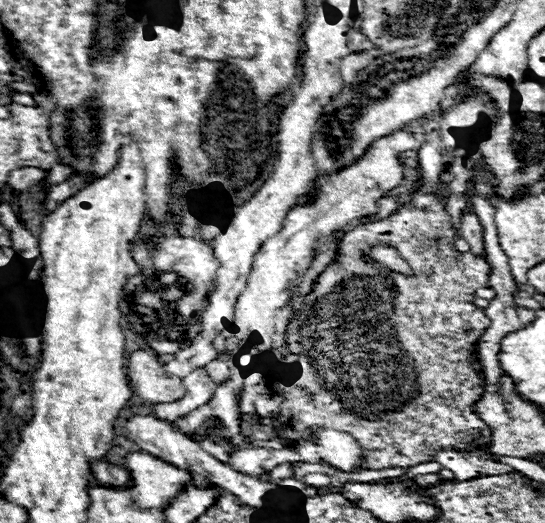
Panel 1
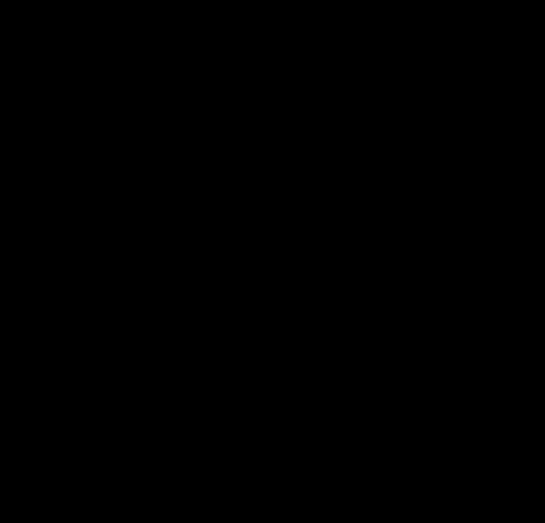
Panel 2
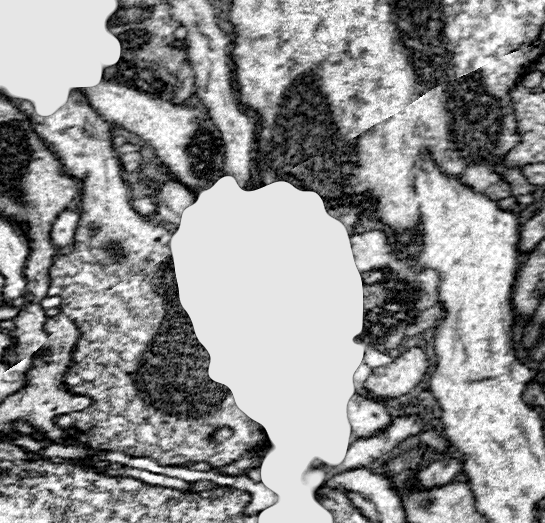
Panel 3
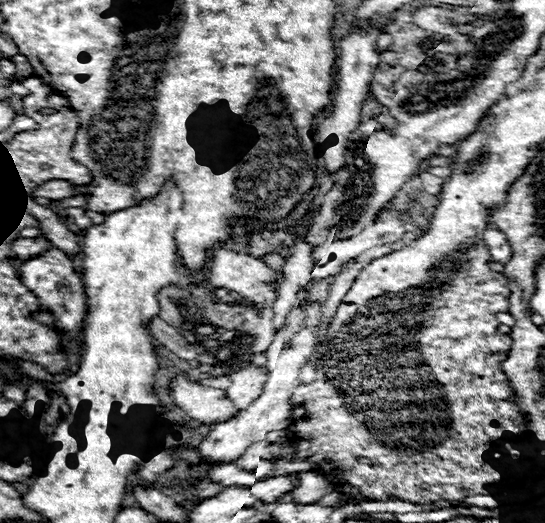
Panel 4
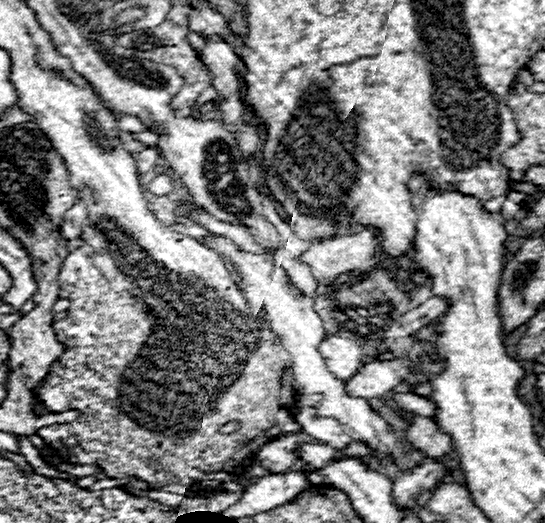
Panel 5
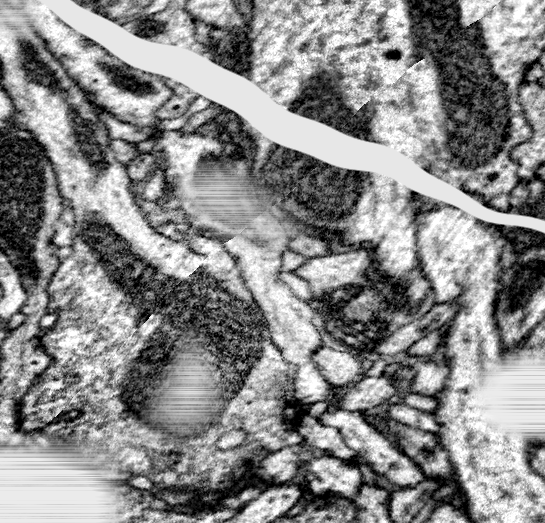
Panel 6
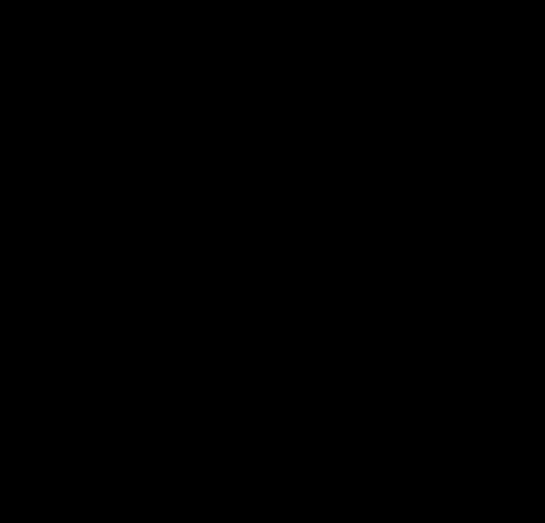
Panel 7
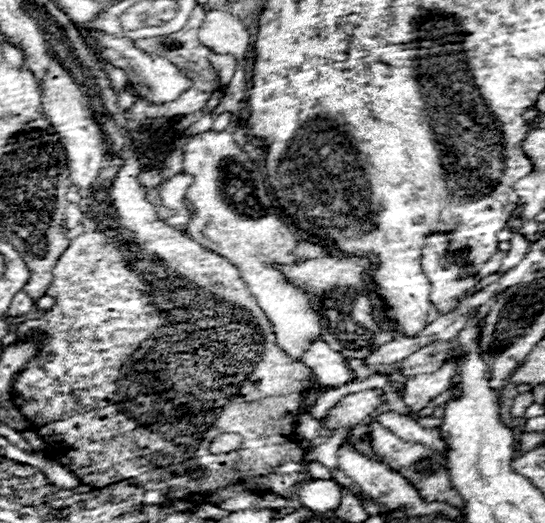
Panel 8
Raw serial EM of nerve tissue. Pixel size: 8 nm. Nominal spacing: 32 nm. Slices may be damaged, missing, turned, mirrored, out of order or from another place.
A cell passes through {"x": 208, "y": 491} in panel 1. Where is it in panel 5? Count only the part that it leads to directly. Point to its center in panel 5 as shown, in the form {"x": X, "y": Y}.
{"x": 371, "y": 493}

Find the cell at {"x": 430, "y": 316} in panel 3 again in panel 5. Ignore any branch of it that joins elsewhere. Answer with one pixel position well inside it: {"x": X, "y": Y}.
{"x": 420, "y": 317}

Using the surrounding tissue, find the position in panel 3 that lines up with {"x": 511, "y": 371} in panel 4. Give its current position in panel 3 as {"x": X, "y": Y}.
{"x": 70, "y": 337}

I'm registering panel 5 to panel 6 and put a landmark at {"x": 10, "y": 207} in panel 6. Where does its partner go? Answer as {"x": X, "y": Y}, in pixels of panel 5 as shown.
{"x": 20, "y": 196}

